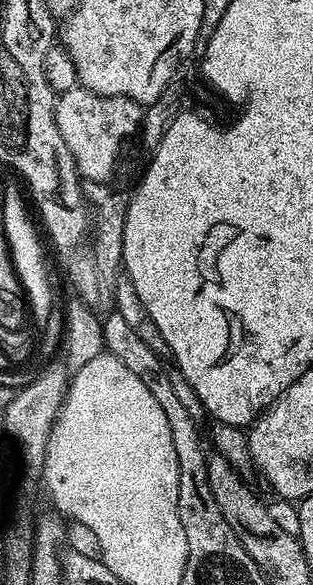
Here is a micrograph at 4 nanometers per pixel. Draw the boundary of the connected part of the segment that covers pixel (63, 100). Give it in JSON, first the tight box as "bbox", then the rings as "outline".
{"bbox":[57,84,141,182],"outline":[[[80,84],[57,98],[59,132],[63,132],[63,140],[67,140],[67,148],[71,148],[77,172],[85,182],[110,181],[121,154],[121,145],[141,126],[141,113],[140,102],[127,96],[103,96]]]}

